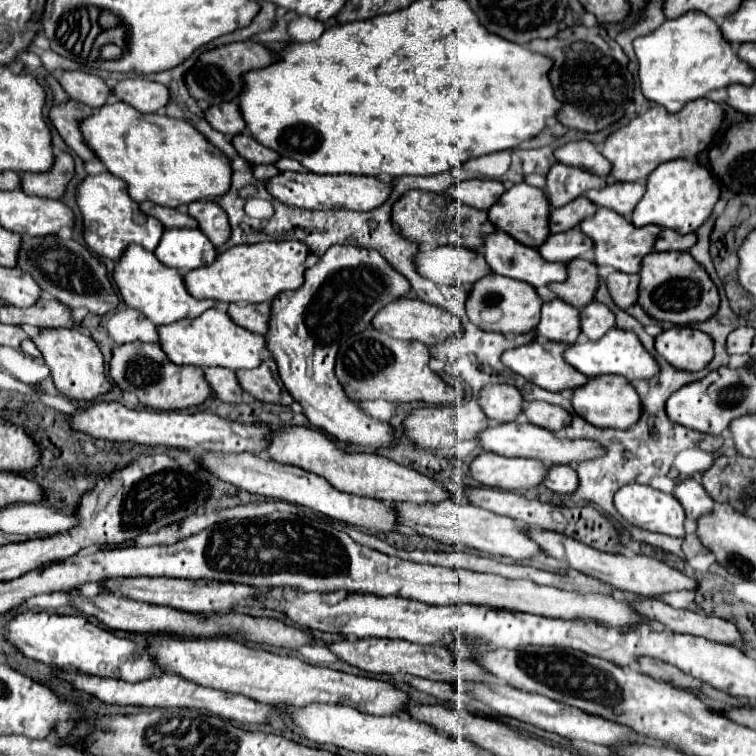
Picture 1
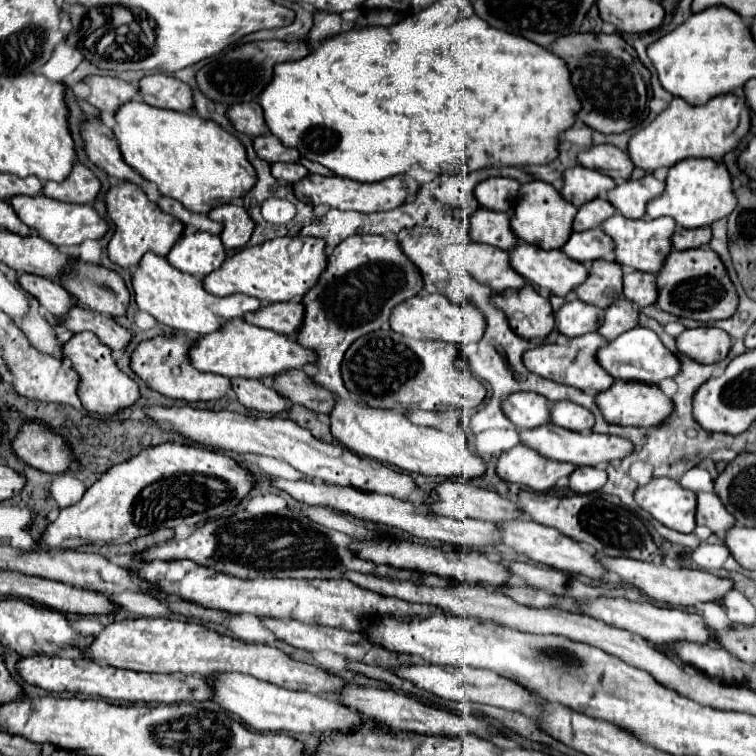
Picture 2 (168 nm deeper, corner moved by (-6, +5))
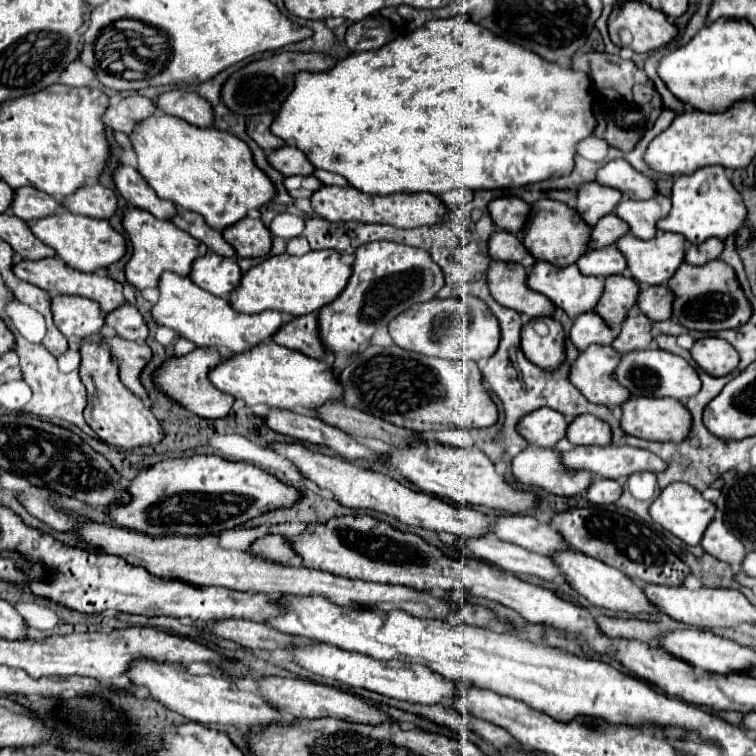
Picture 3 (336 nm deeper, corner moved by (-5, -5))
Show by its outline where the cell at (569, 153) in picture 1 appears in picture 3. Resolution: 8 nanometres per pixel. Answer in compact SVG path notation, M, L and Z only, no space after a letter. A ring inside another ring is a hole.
M612 160L598 170L596 182L620 190L632 200L646 200L658 194L658 186L652 178L634 170L626 160Z

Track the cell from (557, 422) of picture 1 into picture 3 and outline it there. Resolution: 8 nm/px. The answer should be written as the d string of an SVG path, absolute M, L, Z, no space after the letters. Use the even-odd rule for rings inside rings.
M582 414L568 426L568 440L574 446L608 446L612 444L612 430L604 420L590 414Z

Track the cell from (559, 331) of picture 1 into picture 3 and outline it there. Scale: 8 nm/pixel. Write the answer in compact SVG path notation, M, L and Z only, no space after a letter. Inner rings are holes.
M586 312L574 320L570 340L578 350L586 350L590 344L612 344L618 332L618 328L610 328L598 314Z

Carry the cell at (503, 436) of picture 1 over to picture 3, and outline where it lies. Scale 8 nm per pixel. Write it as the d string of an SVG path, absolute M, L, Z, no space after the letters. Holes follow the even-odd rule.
M576 446L562 454L568 468L590 470L596 478L628 478L634 472L664 472L666 462L648 450L632 446Z

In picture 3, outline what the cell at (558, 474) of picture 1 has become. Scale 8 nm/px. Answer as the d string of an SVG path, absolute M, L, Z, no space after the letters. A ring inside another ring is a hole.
M596 478L588 488L588 500L592 504L614 504L622 496L622 484L616 480Z

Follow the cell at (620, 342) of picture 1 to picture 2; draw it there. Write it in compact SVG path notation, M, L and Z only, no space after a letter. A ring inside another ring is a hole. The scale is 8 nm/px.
M631 328L617 336L615 340L603 344L597 350L597 362L615 378L615 380L635 380L635 382L647 382L657 384L663 378L673 378L679 372L679 360L675 354L671 354L657 334L649 328Z

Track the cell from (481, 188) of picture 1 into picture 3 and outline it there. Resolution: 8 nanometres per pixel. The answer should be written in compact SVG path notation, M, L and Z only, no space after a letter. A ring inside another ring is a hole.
M502 196L490 202L490 216L498 230L518 234L526 228L526 218L530 218L530 204L516 196Z

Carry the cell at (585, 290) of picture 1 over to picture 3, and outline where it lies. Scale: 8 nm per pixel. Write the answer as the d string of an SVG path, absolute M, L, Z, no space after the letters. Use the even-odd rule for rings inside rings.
M610 276L606 278L606 290L600 298L596 312L606 320L610 326L620 326L626 320L626 314L632 306L638 304L640 286L636 280L626 276Z

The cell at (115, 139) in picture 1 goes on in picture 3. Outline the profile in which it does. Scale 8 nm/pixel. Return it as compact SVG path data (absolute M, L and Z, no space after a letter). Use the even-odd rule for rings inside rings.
M154 114L136 126L130 140L138 156L138 172L148 180L154 192L164 200L172 200L184 210L202 214L206 224L218 232L230 228L234 222L240 222L248 210L256 210L274 198L274 184L270 184L270 178L266 178L266 174L262 174L254 164L248 144L230 132L216 130L214 126L196 128L174 116Z

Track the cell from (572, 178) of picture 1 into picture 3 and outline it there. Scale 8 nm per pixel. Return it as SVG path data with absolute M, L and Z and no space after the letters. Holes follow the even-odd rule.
M590 182L590 184L580 186L576 210L586 224L594 226L594 222L598 222L598 218L614 212L620 198L622 198L622 192L618 192L614 188L606 188L598 182Z

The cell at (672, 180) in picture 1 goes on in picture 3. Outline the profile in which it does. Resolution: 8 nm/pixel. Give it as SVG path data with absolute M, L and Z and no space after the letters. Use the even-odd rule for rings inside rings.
M706 166L694 174L684 174L674 180L672 210L664 220L658 222L658 230L682 234L688 242L698 244L706 242L706 238L712 236L726 240L738 230L742 222L746 222L746 206L742 202L742 196L726 178L722 166Z

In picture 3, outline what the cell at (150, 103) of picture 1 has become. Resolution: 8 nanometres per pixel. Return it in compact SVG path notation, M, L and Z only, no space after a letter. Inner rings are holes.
M170 90L156 100L156 106L162 112L168 112L170 116L182 118L200 128L208 128L214 122L214 110L212 110L210 102L206 102L196 92Z

